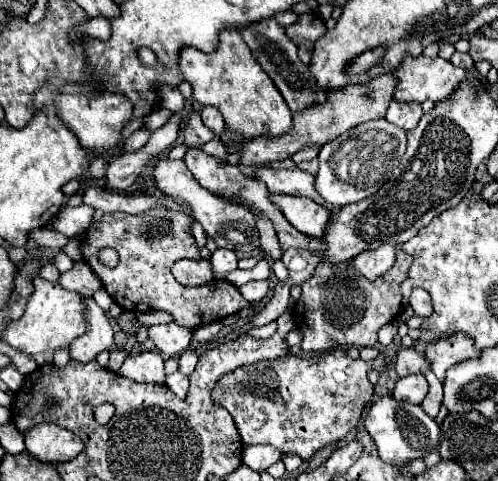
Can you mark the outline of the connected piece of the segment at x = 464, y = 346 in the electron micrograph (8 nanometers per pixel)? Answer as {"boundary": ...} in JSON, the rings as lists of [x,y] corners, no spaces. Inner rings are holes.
{"boundary":[[[456,332],[448,338],[440,338],[438,342],[428,344],[424,354],[430,360],[436,378],[444,380],[444,374],[450,366],[454,366],[456,362],[464,362],[468,358],[476,358],[482,354],[482,350],[476,350],[474,340],[468,334]]]}

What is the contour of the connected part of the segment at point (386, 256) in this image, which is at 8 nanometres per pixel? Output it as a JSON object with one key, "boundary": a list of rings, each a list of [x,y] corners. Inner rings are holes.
{"boundary":[[[382,244],[376,250],[358,254],[350,264],[356,268],[356,272],[366,276],[368,280],[376,280],[378,276],[382,276],[392,268],[394,254],[396,254],[396,248],[392,244]]]}

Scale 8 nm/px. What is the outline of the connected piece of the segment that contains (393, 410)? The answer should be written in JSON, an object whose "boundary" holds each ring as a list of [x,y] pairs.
{"boundary":[[[392,394],[376,396],[376,400],[366,408],[364,428],[376,442],[380,458],[390,464],[404,464],[416,458],[426,458],[426,454],[438,444],[440,434],[438,424],[420,406],[398,402]]]}

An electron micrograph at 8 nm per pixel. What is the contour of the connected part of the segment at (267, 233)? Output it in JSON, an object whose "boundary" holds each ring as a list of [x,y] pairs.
{"boundary":[[[252,210],[256,216],[256,224],[258,224],[258,232],[260,232],[260,248],[266,256],[270,256],[272,260],[278,260],[282,256],[282,248],[278,244],[276,232],[272,228],[272,222],[268,218],[264,218],[260,212]]]}

